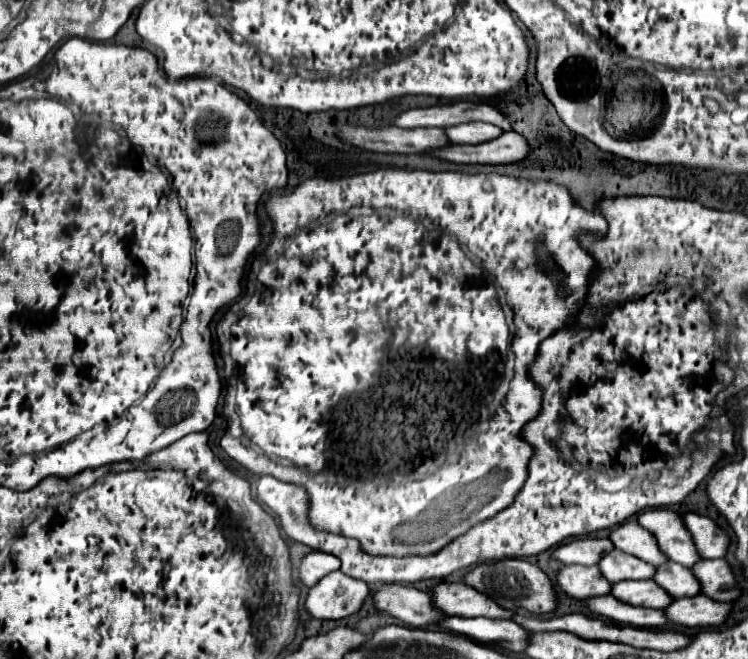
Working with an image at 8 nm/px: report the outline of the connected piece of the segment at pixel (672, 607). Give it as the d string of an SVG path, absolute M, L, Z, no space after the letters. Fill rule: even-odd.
M701 594L691 598L675 598L667 608L663 608L669 624L681 624L689 628L719 626L729 610L731 604L715 602Z

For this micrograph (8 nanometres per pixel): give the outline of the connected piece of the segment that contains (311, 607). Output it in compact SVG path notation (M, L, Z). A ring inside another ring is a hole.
M335 570L307 590L303 606L313 618L339 620L355 614L367 594L369 586L365 582L353 580L341 570Z

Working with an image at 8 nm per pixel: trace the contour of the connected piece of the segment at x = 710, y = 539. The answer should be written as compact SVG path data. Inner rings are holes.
M683 514L683 524L689 530L693 544L697 548L697 554L701 558L723 558L729 536L717 528L717 524L705 516L699 514Z

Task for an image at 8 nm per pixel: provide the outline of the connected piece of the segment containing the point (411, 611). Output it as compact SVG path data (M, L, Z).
M379 584L371 594L373 606L387 612L407 626L431 626L437 616L445 616L431 606L431 596L405 584Z

